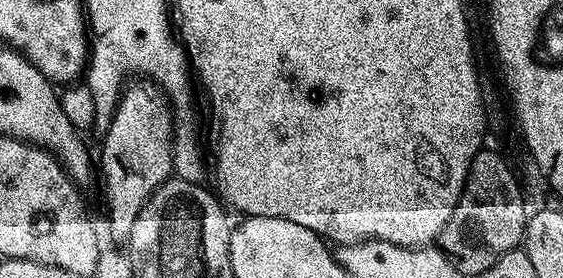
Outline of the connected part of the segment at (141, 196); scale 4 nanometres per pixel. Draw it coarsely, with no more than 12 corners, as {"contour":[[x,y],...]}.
{"contour":[[132,80],[101,151],[109,234],[130,238],[174,172],[175,117]]}

